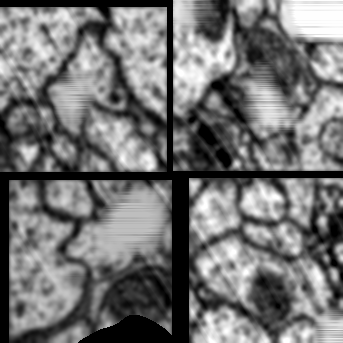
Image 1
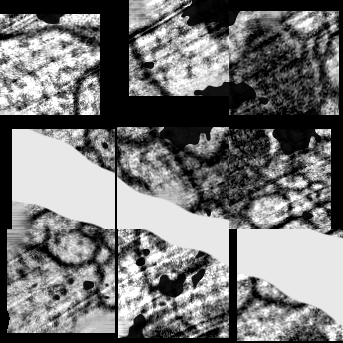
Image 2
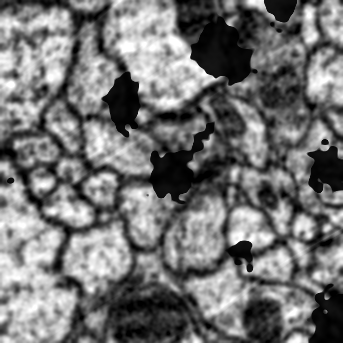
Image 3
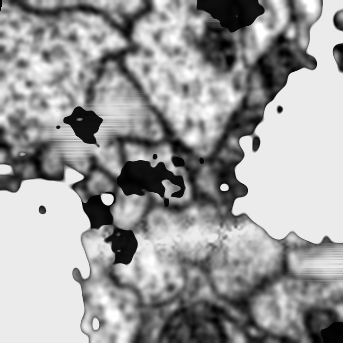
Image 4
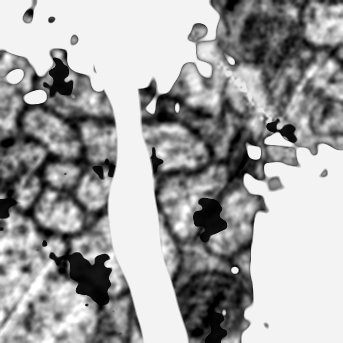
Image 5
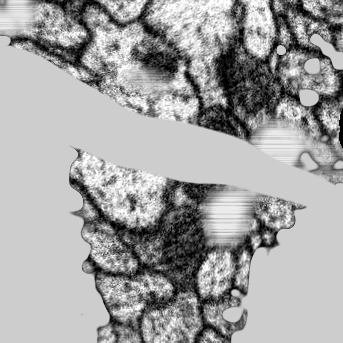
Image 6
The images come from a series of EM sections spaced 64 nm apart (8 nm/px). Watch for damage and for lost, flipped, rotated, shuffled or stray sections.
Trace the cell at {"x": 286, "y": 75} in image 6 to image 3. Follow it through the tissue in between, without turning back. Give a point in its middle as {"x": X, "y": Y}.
{"x": 329, "y": 78}

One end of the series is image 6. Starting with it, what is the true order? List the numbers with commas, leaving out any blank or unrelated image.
6, 2, 4, 1, 5, 3

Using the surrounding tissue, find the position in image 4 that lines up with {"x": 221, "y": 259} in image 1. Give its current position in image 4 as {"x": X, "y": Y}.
{"x": 266, "y": 289}

